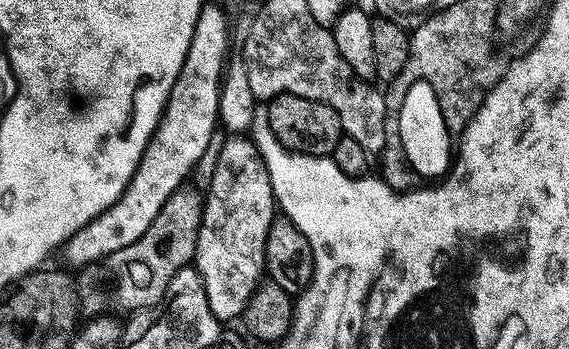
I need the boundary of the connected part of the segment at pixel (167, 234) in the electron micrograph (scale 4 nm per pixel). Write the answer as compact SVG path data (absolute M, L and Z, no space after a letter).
M178 189L168 199L156 220L152 220L148 232L144 232L144 236L140 236L136 244L128 244L128 248L120 248L120 252L112 252L107 258L87 264L77 271L77 301L83 311L91 310L91 315L106 316L111 312L118 312L114 310L146 310L149 306L157 307L163 301L172 276L176 276L176 272L180 272L183 266L193 263L194 249L198 243L198 227L202 224L203 199L186 189Z

